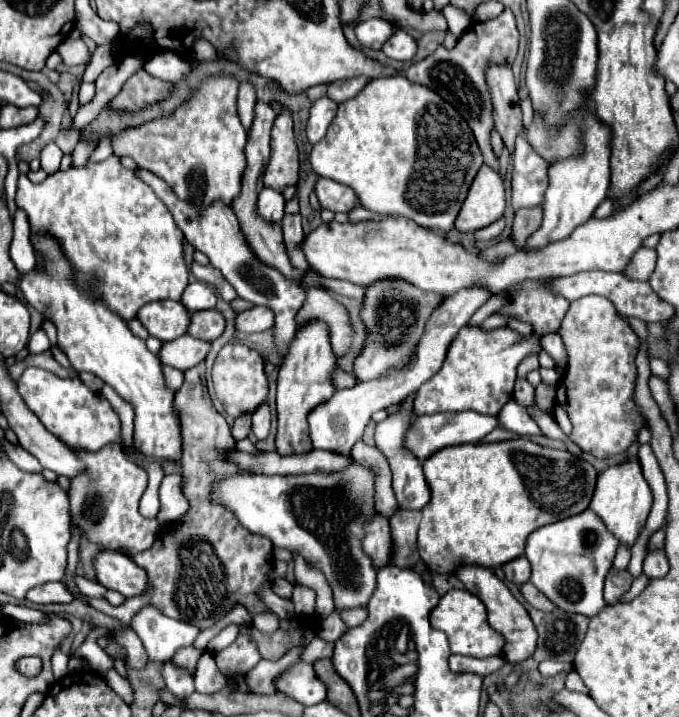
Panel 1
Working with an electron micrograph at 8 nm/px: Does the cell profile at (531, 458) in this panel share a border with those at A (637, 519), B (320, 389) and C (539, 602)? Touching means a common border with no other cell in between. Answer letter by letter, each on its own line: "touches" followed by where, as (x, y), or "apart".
A: touches (594, 489)
B: apart
C: apart

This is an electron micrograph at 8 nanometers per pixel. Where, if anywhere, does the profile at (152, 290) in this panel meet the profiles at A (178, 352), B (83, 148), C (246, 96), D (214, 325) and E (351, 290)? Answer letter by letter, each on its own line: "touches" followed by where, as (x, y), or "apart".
A: apart
B: touches (80, 165)
C: apart
D: apart
E: touches (161, 201)

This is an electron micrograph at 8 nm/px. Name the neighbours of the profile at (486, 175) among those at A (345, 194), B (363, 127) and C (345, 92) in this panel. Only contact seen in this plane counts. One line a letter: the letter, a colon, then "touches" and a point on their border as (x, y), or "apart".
A: apart
B: touches (467, 194)
C: apart

